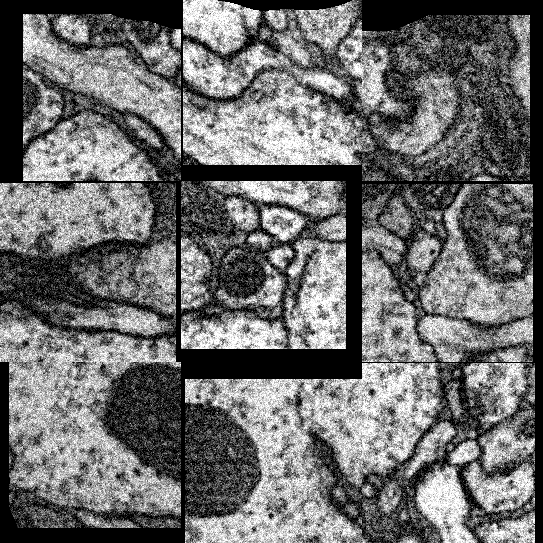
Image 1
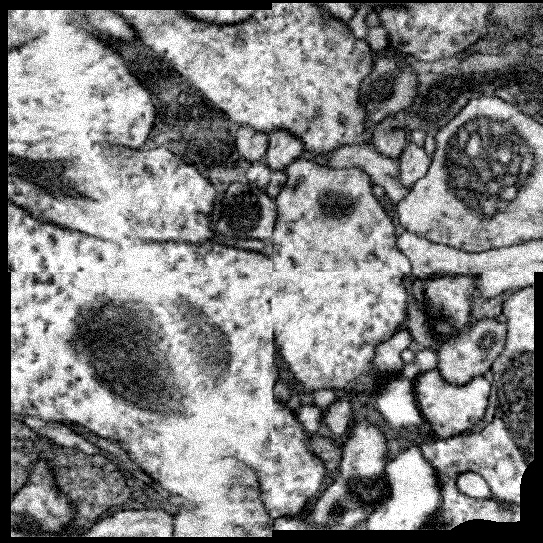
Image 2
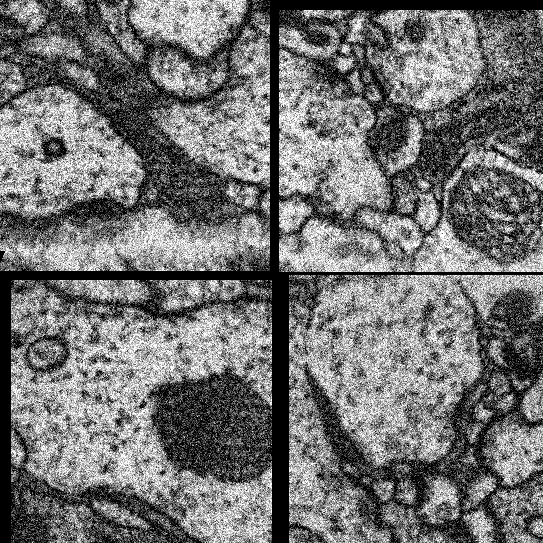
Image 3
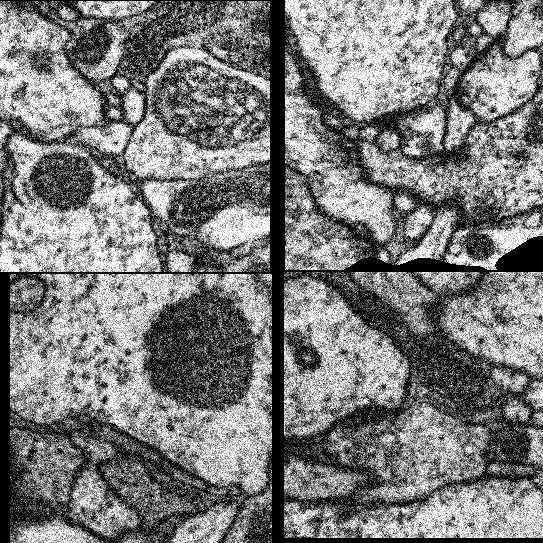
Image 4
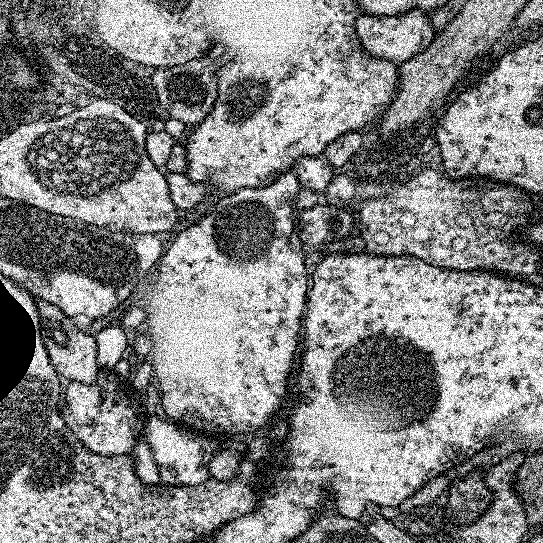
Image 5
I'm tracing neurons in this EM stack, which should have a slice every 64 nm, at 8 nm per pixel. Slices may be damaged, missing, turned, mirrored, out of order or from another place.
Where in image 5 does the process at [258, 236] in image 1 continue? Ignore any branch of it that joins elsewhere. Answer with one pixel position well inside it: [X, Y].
[340, 192]

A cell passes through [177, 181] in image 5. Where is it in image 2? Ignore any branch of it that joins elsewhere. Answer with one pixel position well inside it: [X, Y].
[380, 170]

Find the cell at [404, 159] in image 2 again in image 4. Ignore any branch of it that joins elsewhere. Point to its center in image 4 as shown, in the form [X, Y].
[133, 102]

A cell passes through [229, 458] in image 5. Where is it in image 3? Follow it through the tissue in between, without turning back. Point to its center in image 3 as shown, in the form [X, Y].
[407, 488]

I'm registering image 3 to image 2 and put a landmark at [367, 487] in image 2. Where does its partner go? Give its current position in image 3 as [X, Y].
[443, 542]

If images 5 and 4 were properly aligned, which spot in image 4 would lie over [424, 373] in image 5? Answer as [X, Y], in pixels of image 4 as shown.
[168, 350]

